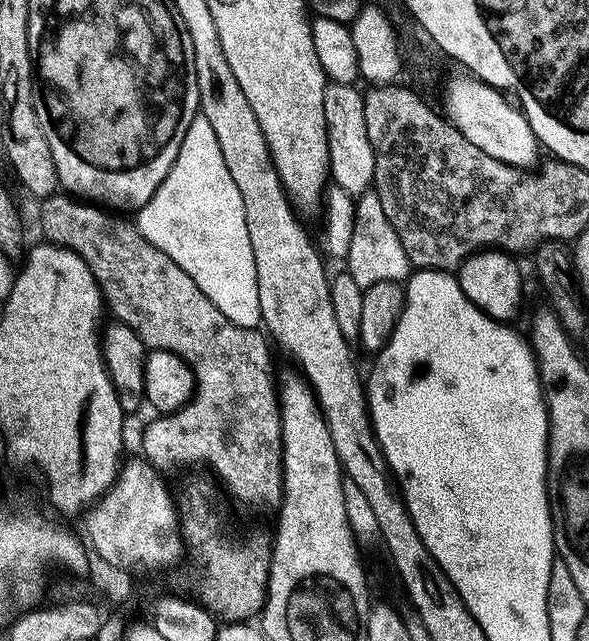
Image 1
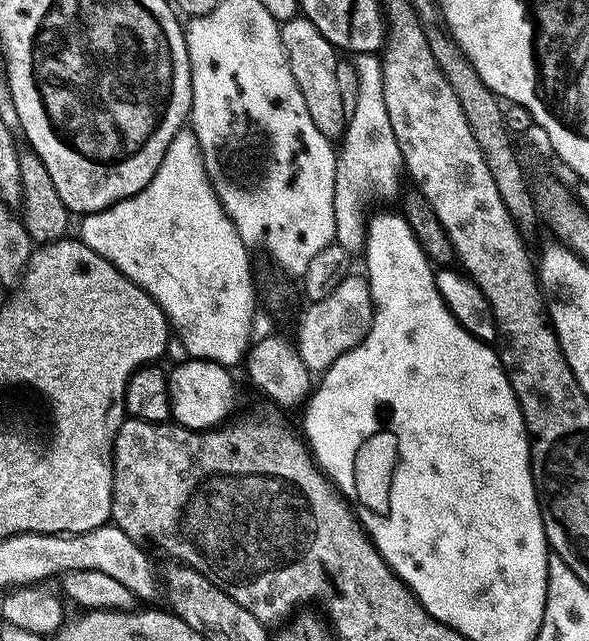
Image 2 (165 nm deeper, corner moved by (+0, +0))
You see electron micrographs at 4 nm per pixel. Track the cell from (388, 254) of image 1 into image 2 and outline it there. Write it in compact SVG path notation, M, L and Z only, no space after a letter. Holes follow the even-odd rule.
M374 54L360 55L353 59L353 70L358 76L358 96L355 112L350 115L345 134L337 155L335 174L335 226L336 244L351 256L356 256L367 245L366 204L372 198L392 198L400 190L400 176L405 173L401 148L394 136L390 121L390 112L386 109L385 82L383 61Z

